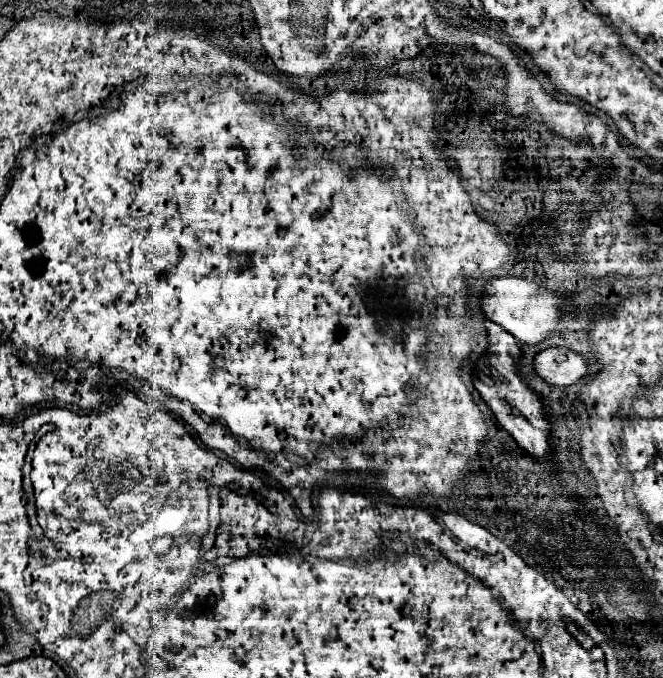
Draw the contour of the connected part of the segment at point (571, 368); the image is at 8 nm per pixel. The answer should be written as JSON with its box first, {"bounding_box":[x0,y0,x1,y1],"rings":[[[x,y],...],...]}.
{"bounding_box":[535,347,589,385],"rings":[[[549,347],[535,355],[535,371],[553,385],[573,385],[589,375],[589,363],[565,347]]]}

